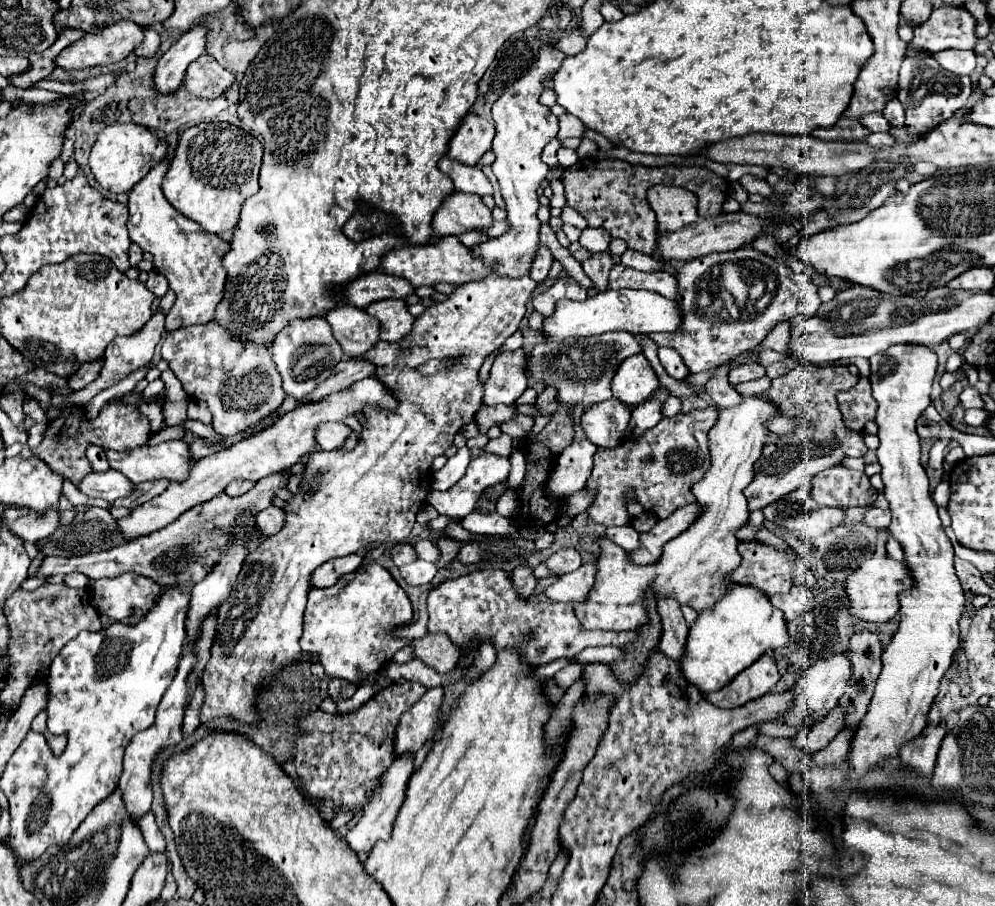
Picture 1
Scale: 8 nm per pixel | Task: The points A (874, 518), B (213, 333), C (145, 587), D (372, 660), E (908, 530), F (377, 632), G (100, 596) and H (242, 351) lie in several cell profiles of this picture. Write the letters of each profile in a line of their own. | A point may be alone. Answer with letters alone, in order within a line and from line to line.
A
B H
C G
D F
E

